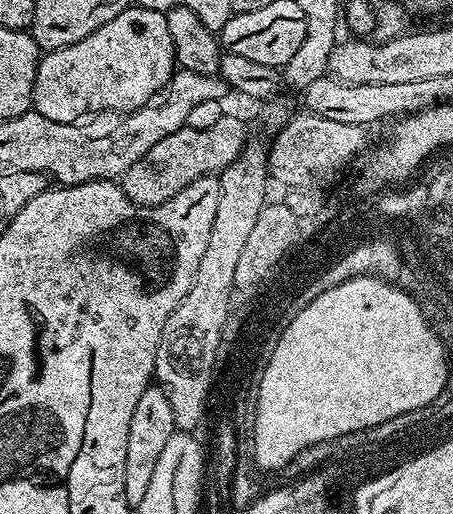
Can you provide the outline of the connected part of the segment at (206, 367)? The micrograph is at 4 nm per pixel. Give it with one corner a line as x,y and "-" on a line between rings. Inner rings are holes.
255,141
248,142
243,152
229,164
224,171
218,172
221,185
221,197
217,204
217,214
213,216
213,229
209,232
209,242
205,254
201,257
201,265
197,268
197,277
193,281
193,289
185,293
181,305
173,309
169,321
165,321
165,329
161,329
161,341
157,345
157,361
154,378
158,380
169,397
169,405
173,409
173,421
181,431
194,432
195,426
208,414
207,397
211,394
217,345
221,345
221,333
225,329
227,319
233,310
231,291
236,290
234,274
240,260
242,249
249,243
250,233
257,223
263,208
268,206
267,183
269,184
269,151

